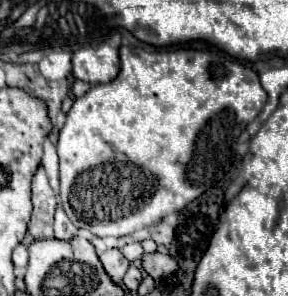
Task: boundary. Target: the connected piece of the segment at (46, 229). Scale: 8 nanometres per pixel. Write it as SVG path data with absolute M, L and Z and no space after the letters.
M39 166L33 176L31 200L33 200L33 214L29 220L29 232L33 240L53 238L53 214L57 208L57 198L49 186L43 166Z

